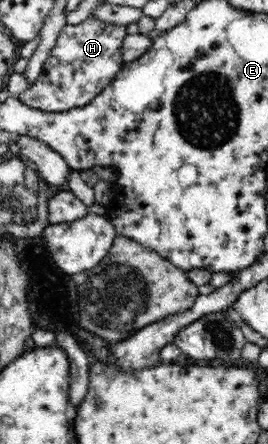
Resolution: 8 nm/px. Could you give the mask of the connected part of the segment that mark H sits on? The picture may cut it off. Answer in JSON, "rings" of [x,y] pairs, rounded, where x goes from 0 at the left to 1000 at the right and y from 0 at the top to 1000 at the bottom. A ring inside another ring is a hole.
{"rings":[[[351,36],[291,56],[246,54],[216,77],[205,104],[164,140],[134,187],[86,205],[67,223],[119,245],[164,252],[224,255],[313,241],[463,151],[451,106],[474,79],[470,59],[384,52]]]}

